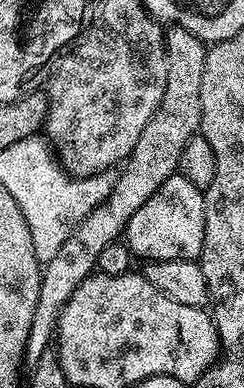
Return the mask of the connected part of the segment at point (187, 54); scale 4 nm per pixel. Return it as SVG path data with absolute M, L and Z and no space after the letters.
M171 27L166 32L165 57L167 58L167 76L165 77L165 93L161 97L161 105L149 117L149 125L141 129L141 137L137 137L137 145L133 145L130 155L122 164L115 178L113 189L103 203L89 213L65 237L65 245L53 253L47 263L42 264L39 276L39 296L37 310L33 313L33 326L29 328L29 341L25 341L23 354L24 368L30 369L41 361L41 353L52 346L59 326L59 314L73 295L73 289L81 285L97 268L97 257L105 250L105 245L116 242L126 232L129 217L169 181L171 175L179 170L181 152L185 149L189 137L199 134L201 121L201 73L205 73L205 57L207 47L203 40L193 37L180 27Z

